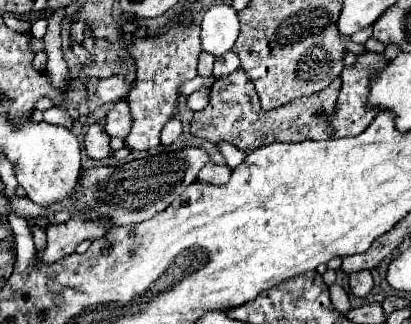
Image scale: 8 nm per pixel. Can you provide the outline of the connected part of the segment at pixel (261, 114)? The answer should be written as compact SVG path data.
M243 69L233 71L227 77L215 79L209 93L209 103L205 109L197 111L191 121L191 135L207 139L211 143L231 143L237 149L249 153L257 147L281 141L281 143L299 143L299 141L323 141L333 137L333 115L337 107L337 97L341 89L341 79L331 81L331 85L315 95L293 99L287 105L281 105L273 111L263 111L259 107L259 97L249 75Z

